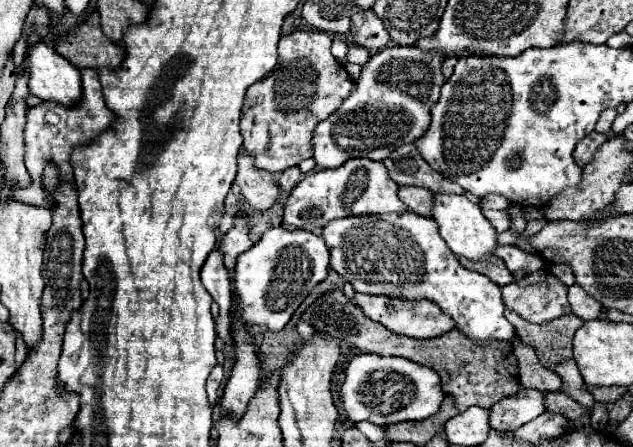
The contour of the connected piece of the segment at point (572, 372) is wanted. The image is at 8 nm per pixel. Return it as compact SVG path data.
M570 359L570 363L560 363L560 365L556 365L554 371L562 377L562 393L570 395L574 401L580 401L580 405L584 405L584 407L592 407L594 397L586 389L586 383L576 367L576 361Z

